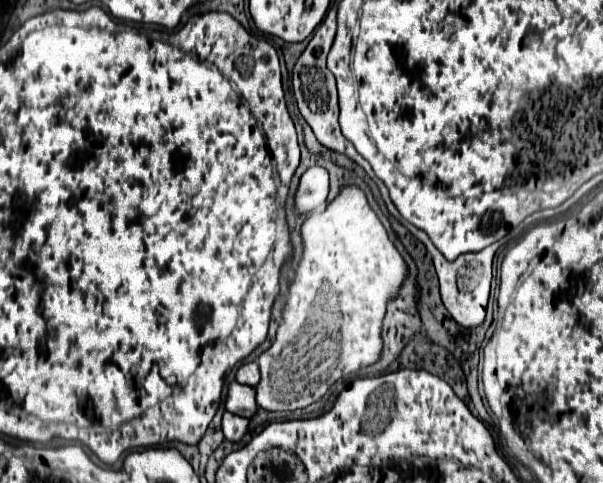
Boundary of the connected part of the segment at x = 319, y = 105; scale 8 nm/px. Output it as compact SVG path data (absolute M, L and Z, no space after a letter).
M330 9L330 13L326 15L326 19L318 25L318 29L314 31L312 39L308 41L304 53L298 57L296 65L294 65L294 71L292 71L292 91L294 91L294 97L296 97L296 105L300 109L300 115L304 117L304 121L312 127L316 139L332 149L332 151L338 151L338 153L344 153L348 155L352 161L356 161L370 177L374 175L372 167L368 165L368 161L362 157L358 159L358 151L354 149L354 145L340 133L340 127L338 127L338 97L336 97L336 81L334 81L334 75L328 71L326 67L326 55L330 51L330 45L334 41L334 33L336 33L336 9Z

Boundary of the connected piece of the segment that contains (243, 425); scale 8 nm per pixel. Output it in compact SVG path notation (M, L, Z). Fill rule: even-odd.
M224 411L224 415L222 415L222 431L224 431L224 437L228 441L234 441L236 443L248 431L248 419Z

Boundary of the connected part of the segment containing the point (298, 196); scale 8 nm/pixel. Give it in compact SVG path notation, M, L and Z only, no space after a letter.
M320 165L306 169L294 193L294 207L300 215L308 215L322 207L328 197L328 171Z

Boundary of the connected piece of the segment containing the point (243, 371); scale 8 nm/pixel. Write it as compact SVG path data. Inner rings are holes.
M244 363L244 365L240 365L238 371L236 371L236 381L254 387L254 385L260 381L258 363Z

